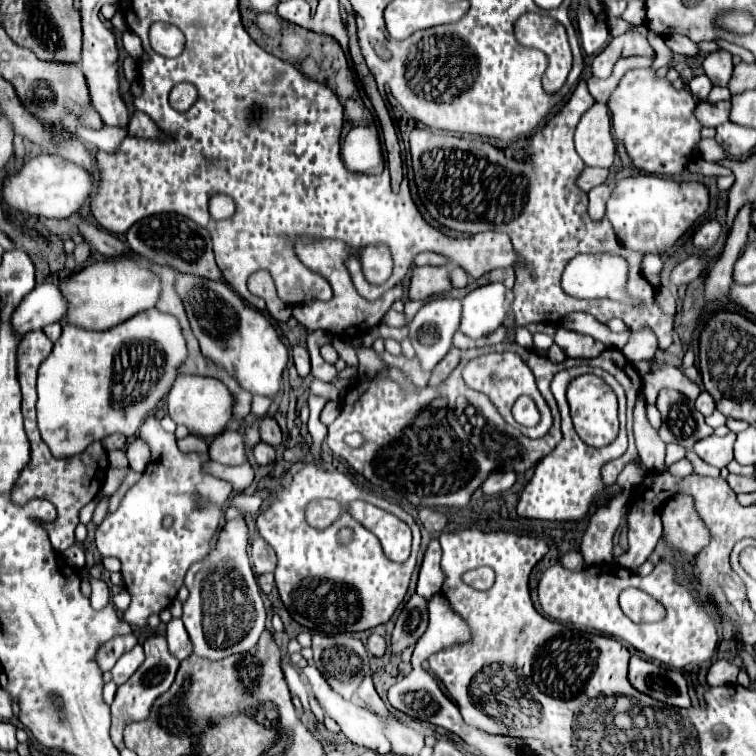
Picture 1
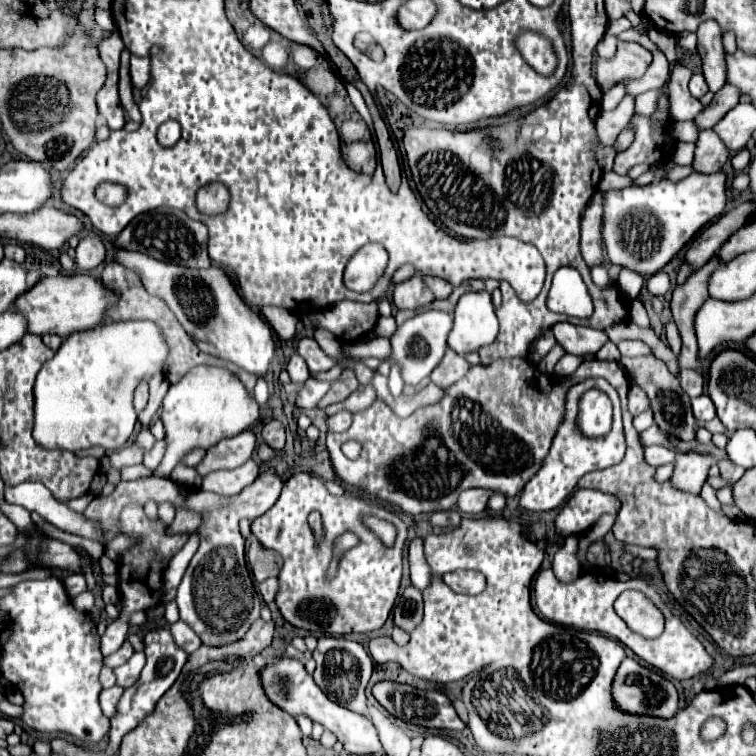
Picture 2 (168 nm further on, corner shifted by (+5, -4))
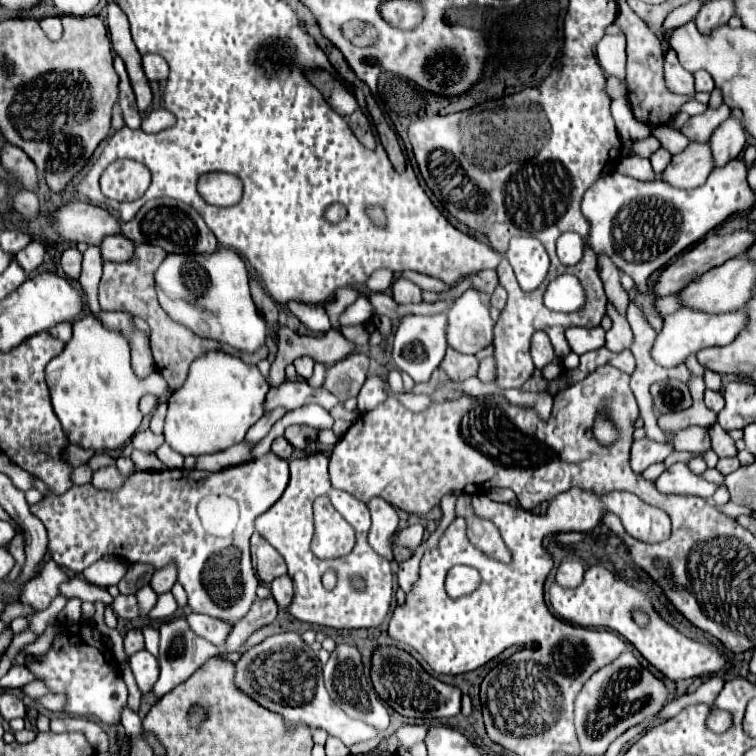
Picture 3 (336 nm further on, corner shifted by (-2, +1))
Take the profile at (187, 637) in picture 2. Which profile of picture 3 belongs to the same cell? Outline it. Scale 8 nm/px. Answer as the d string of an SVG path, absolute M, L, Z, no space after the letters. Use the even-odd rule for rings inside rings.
M189 614L187 622L189 622L189 626L191 626L191 630L195 634L199 634L201 638L213 642L217 648L225 646L225 640L227 640L227 636L231 632L231 624L229 622L211 618L207 614Z

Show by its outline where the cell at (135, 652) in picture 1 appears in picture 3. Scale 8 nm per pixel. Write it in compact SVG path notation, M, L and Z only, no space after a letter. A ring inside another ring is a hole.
M141 650L129 658L129 664L135 674L135 682L137 682L139 690L143 692L143 696L149 694L147 690L151 690L151 686L157 682L157 676L159 676L157 658L153 654L149 654L147 650Z

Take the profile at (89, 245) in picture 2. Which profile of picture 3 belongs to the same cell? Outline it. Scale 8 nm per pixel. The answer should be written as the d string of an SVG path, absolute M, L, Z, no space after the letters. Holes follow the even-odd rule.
M117 234L117 236L107 236L101 244L101 252L103 252L103 260L111 260L111 262L127 262L133 258L135 254L135 242L131 242L129 238Z

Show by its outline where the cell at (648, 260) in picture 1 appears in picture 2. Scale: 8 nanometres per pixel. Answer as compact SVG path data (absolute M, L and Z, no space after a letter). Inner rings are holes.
M622 269L622 273L618 275L618 287L620 287L624 297L634 299L634 295L640 293L640 289L644 287L644 277L640 273L636 273L636 271Z

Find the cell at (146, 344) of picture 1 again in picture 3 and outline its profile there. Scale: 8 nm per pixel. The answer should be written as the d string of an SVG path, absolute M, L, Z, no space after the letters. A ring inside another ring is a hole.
M93 316L73 322L73 336L65 350L47 364L47 386L67 440L95 452L121 448L141 424L141 396L163 394L159 378L135 376L129 342L121 334L103 328Z

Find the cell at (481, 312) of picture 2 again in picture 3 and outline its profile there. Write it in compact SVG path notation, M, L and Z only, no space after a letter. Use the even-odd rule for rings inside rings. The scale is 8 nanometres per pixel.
M467 290L447 312L447 344L461 348L461 340L493 340L493 320L479 290Z

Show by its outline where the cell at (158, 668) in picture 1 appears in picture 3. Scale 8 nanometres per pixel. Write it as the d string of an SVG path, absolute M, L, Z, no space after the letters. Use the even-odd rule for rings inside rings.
M185 618L169 620L159 630L161 630L161 646L159 646L159 652L161 652L159 654L161 674L159 674L159 680L155 682L153 690L151 690L155 696L163 696L163 694L171 692L175 686L183 684L197 668L201 668L209 658L213 658L215 654L221 652L217 646L207 642L205 638L199 638L197 634L193 634Z

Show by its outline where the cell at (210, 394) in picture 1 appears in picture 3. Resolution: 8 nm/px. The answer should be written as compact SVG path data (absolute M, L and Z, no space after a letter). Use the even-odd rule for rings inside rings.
M209 350L191 362L185 384L169 398L165 418L165 442L183 456L201 456L227 450L239 444L247 430L263 416L263 402L267 382L253 364L225 354L223 350Z

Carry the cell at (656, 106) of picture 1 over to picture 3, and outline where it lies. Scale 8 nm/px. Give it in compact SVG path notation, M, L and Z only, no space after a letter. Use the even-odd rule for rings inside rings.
M623 158L617 166L617 170L625 176L631 176L631 178L637 178L641 182L651 182L657 178L657 174L653 172L651 164L647 158Z

